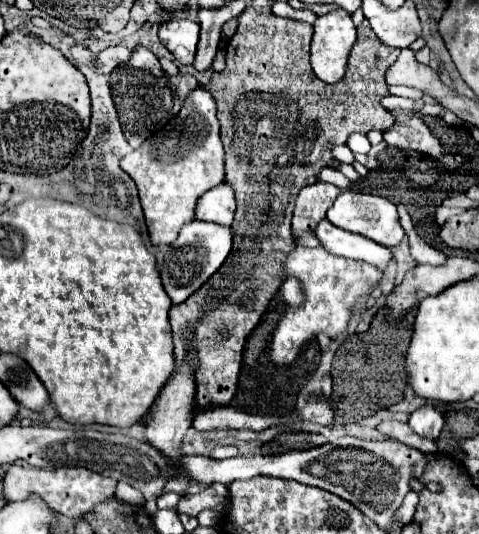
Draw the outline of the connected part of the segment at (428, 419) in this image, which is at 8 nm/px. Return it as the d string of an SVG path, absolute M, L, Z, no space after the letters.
M424 404L420 408L416 408L412 414L410 414L410 420L408 420L410 428L422 436L422 438L430 438L430 440L436 440L442 432L442 426L444 426L444 416L442 412L438 412L432 404Z

